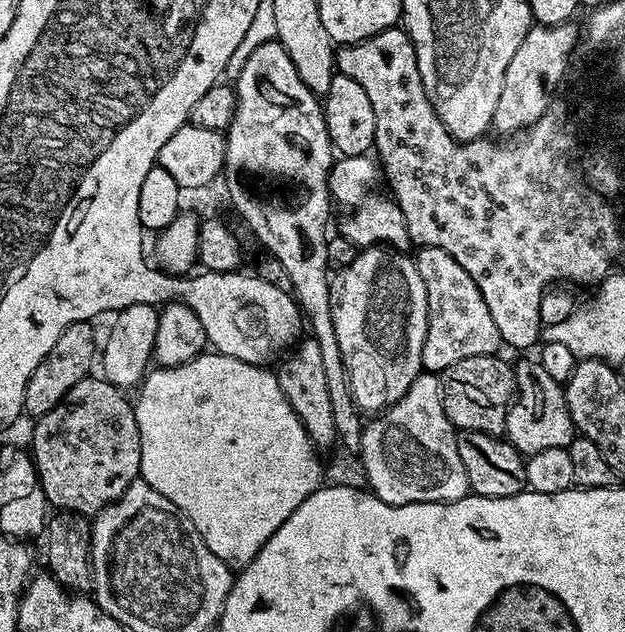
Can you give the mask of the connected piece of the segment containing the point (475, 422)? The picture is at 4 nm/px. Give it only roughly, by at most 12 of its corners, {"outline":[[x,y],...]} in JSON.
{"outline":[[499,355],[442,374],[453,428],[500,436],[516,391]]}

